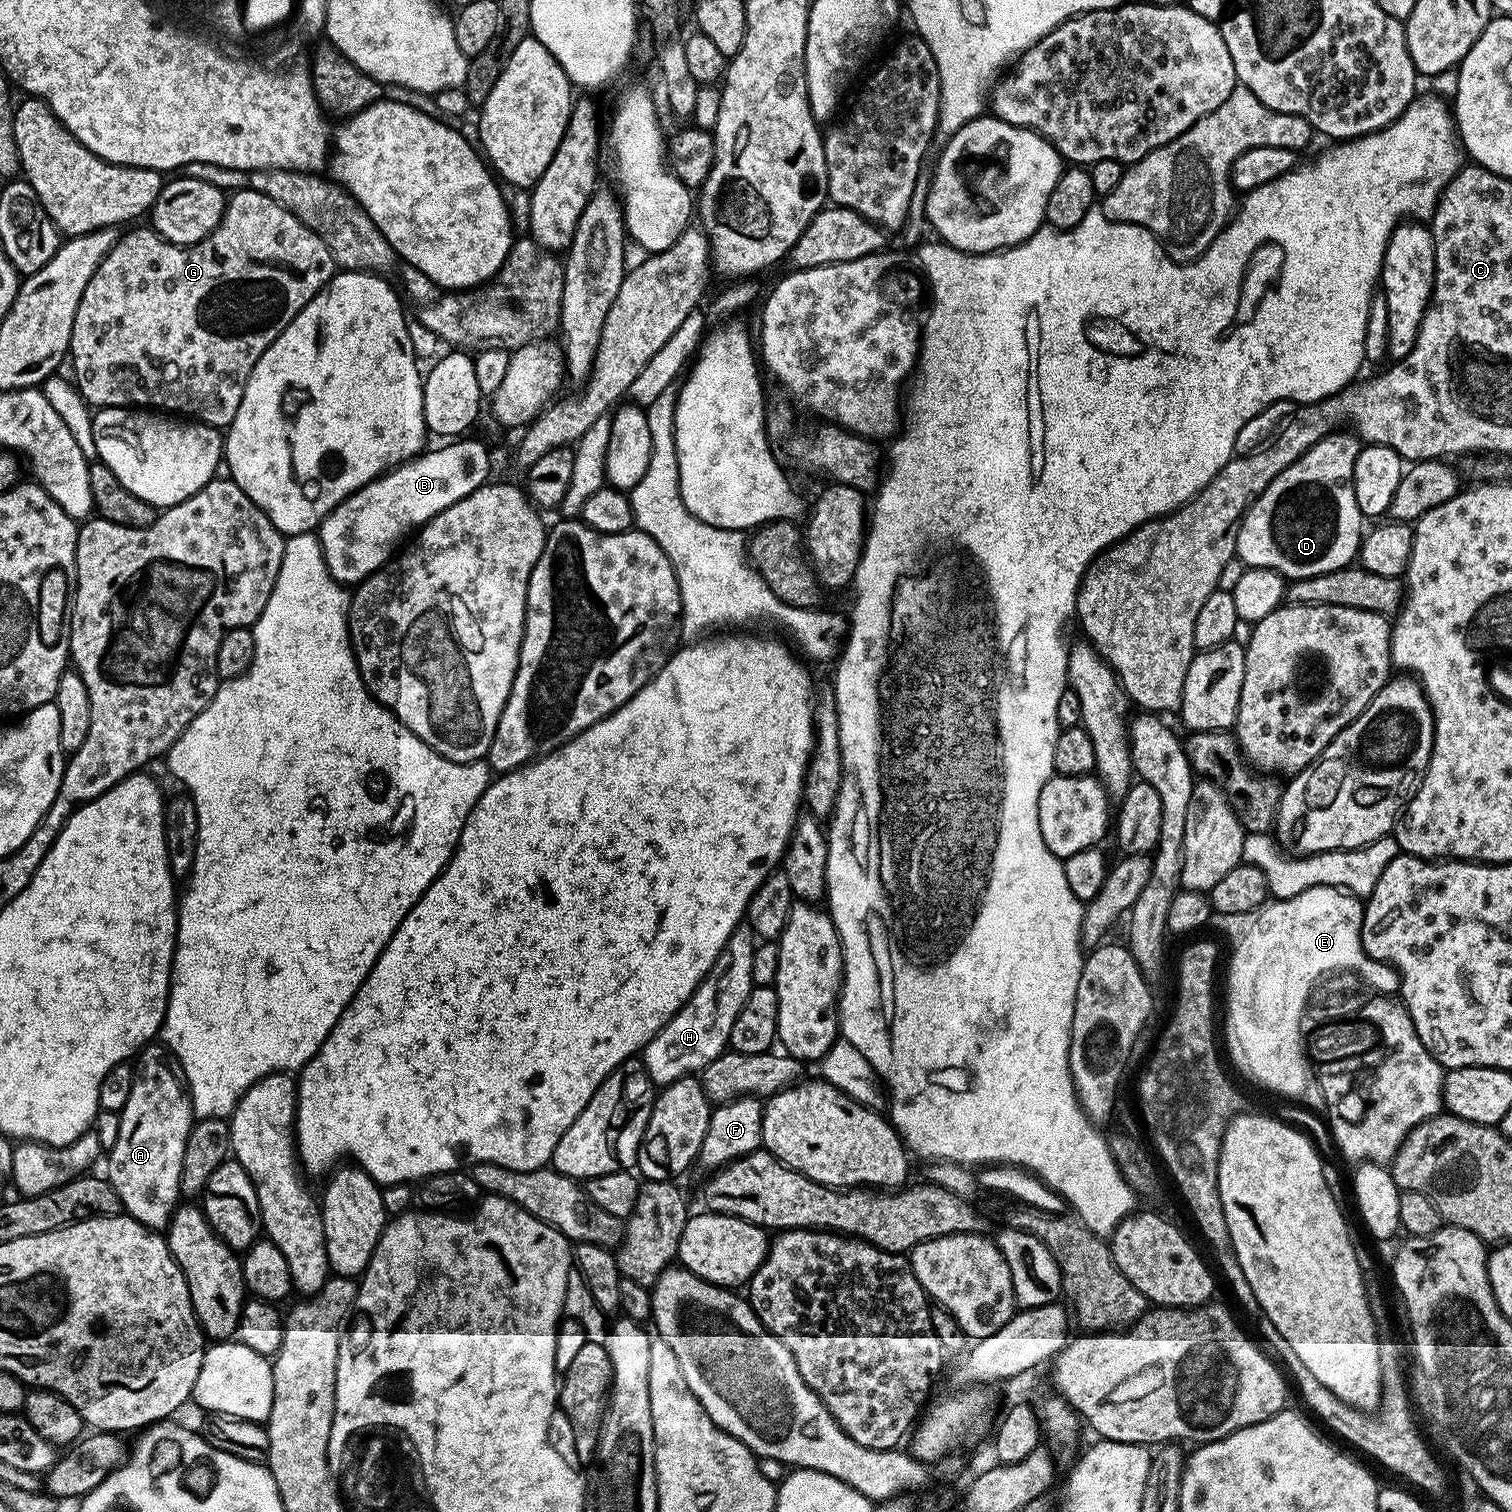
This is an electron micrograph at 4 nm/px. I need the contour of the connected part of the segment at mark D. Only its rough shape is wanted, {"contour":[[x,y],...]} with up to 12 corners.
{"contour":[[1333,432],[1244,513],[1236,556],[1289,581],[1349,567],[1361,441]]}

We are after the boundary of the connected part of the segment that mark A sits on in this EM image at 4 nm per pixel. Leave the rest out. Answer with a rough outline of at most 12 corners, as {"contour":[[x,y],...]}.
{"contour":[[163,1043],[139,1053],[106,1178],[167,1229],[192,1094]]}

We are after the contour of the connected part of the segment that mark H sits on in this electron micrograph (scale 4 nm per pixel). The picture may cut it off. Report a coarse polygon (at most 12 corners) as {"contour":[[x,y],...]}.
{"contour":[[742,922],[692,997],[643,1048],[653,1085],[729,1047],[756,987]]}

